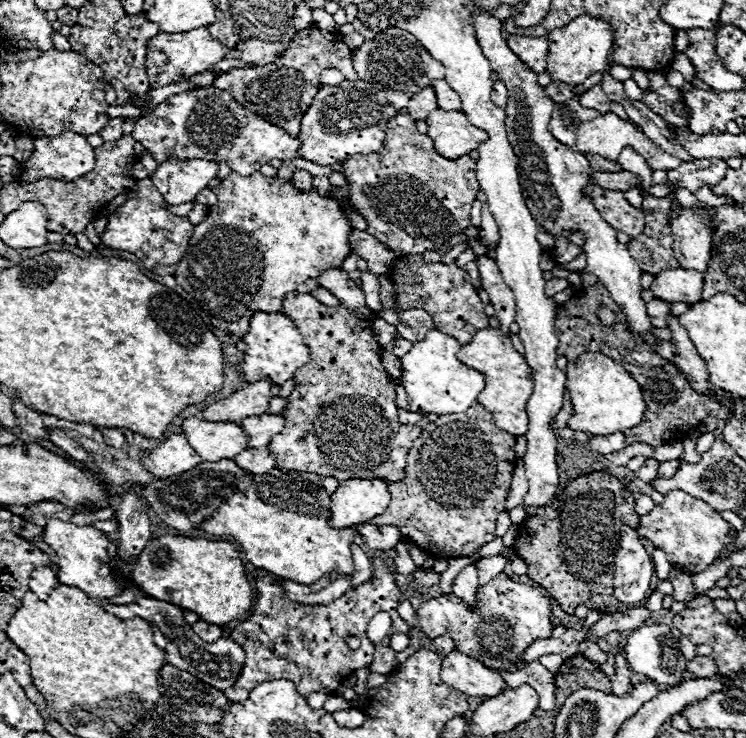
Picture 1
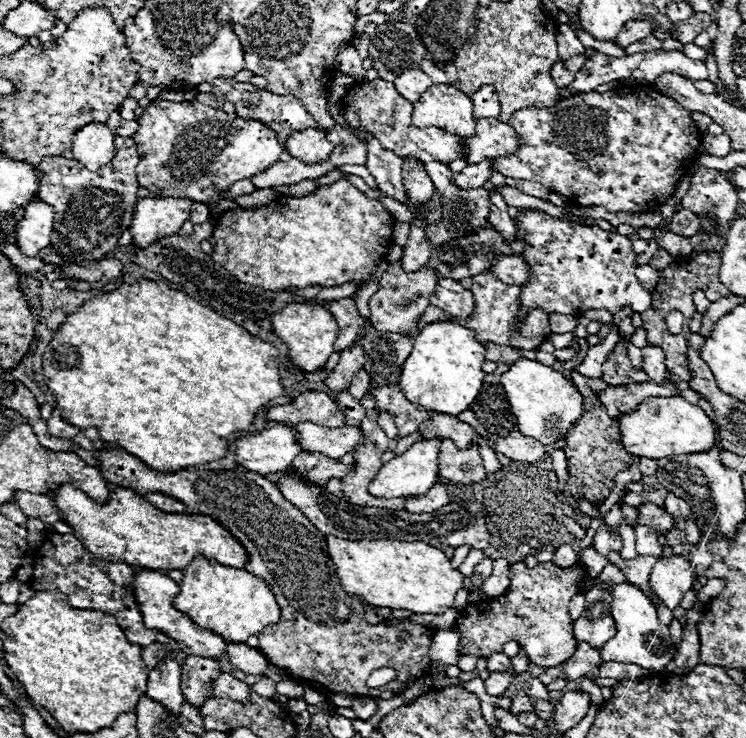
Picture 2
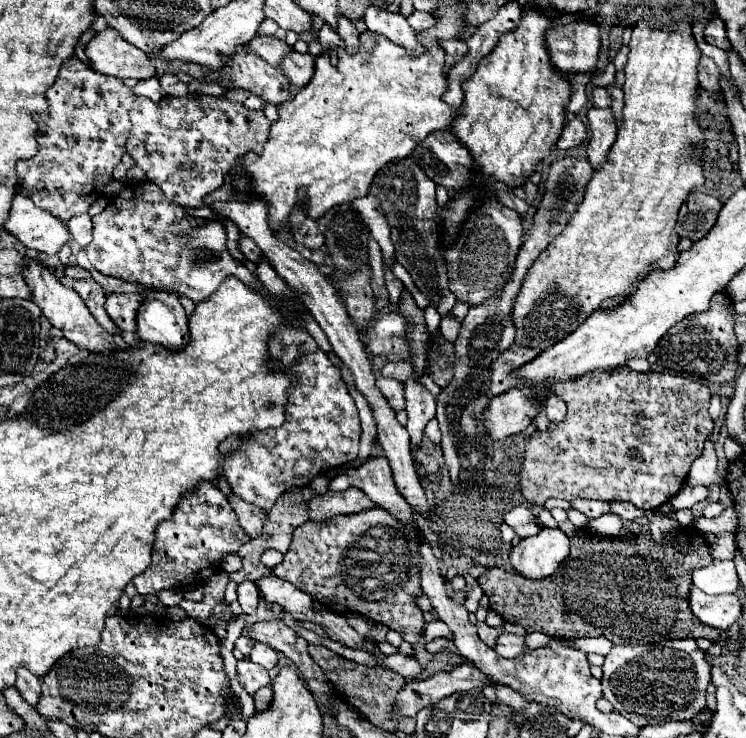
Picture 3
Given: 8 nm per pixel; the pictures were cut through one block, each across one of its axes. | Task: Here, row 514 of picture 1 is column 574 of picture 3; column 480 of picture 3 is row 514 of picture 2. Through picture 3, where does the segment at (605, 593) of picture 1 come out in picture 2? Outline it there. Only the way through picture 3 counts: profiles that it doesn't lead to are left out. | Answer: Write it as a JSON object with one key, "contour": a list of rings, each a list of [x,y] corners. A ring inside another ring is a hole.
{"contour":[[[572,372],[572,382],[584,396],[584,414],[580,416],[576,426],[572,426],[566,434],[564,452],[568,456],[568,482],[566,482],[564,492],[570,506],[574,508],[574,514],[576,514],[574,520],[582,528],[588,528],[592,518],[580,510],[578,500],[586,498],[592,506],[600,506],[606,500],[606,496],[612,492],[612,488],[616,486],[616,474],[630,468],[632,454],[628,454],[626,450],[618,446],[618,422],[606,414],[604,406],[598,402],[596,394],[586,384],[586,376]]]}

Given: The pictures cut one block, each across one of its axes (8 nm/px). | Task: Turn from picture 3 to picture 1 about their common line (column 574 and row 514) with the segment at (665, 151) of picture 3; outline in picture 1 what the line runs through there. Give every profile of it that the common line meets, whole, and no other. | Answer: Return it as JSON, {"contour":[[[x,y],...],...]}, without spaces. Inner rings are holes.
{"contour":[[[270,470],[268,474],[254,476],[246,494],[236,490],[200,528],[220,538],[230,536],[244,548],[246,560],[256,568],[264,568],[284,580],[312,584],[332,570],[344,574],[354,572],[350,544],[356,542],[356,532],[352,528],[330,528],[328,518],[330,494],[322,490],[318,474]]]}

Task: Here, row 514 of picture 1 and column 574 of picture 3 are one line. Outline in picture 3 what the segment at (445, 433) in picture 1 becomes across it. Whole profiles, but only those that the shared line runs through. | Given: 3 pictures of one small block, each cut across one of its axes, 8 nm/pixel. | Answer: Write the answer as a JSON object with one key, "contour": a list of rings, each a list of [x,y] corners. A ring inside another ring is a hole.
{"contour":[[[628,366],[616,372],[588,372],[576,380],[554,384],[556,394],[566,402],[568,414],[548,432],[534,432],[526,446],[520,488],[530,504],[544,504],[548,498],[588,498],[604,502],[632,502],[636,508],[654,510],[684,486],[692,462],[702,454],[704,440],[712,434],[714,422],[708,414],[710,388],[682,376],[660,372],[634,372]]]}

